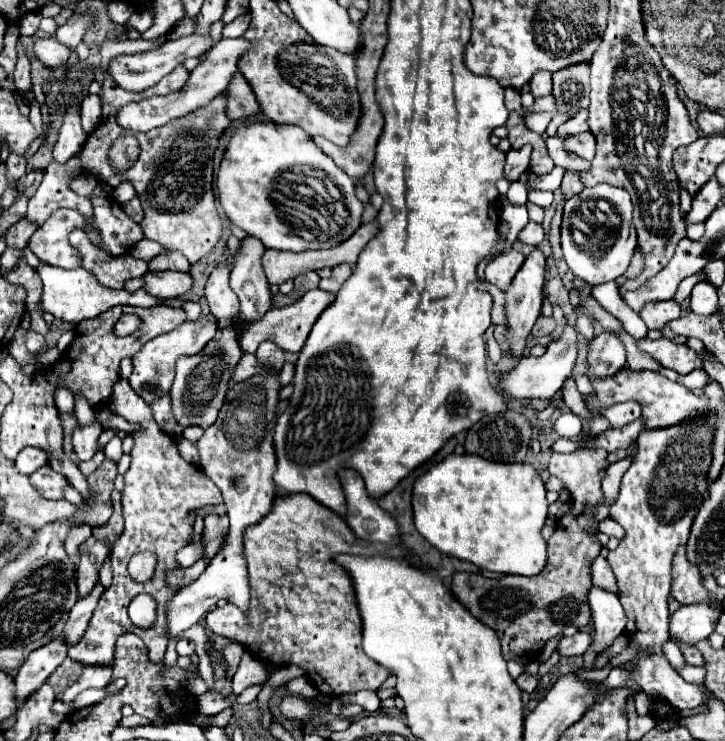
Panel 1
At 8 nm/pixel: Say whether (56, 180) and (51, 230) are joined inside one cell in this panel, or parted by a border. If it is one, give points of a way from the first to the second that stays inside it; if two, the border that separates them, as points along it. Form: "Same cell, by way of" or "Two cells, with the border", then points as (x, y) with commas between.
Two cells, with the border (40, 227), (55, 210), (64, 207), (80, 212), (84, 216), (85, 223)

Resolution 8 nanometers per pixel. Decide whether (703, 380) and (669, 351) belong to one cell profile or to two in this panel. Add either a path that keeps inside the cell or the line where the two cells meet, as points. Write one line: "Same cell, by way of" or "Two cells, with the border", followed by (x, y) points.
Two cells, with the border (680, 377), (690, 374), (695, 370), (704, 369)

